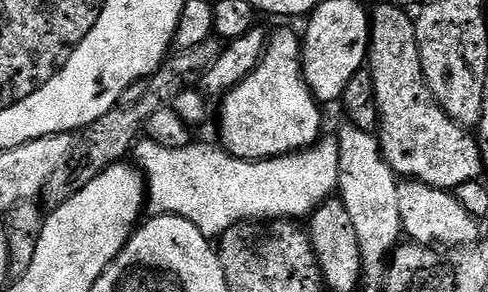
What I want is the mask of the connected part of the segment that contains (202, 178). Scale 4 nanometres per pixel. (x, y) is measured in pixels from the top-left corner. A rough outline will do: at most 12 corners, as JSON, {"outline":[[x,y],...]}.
{"outline":[[336,137],[264,160],[141,140],[154,215],[207,236],[304,219],[337,190]]}

